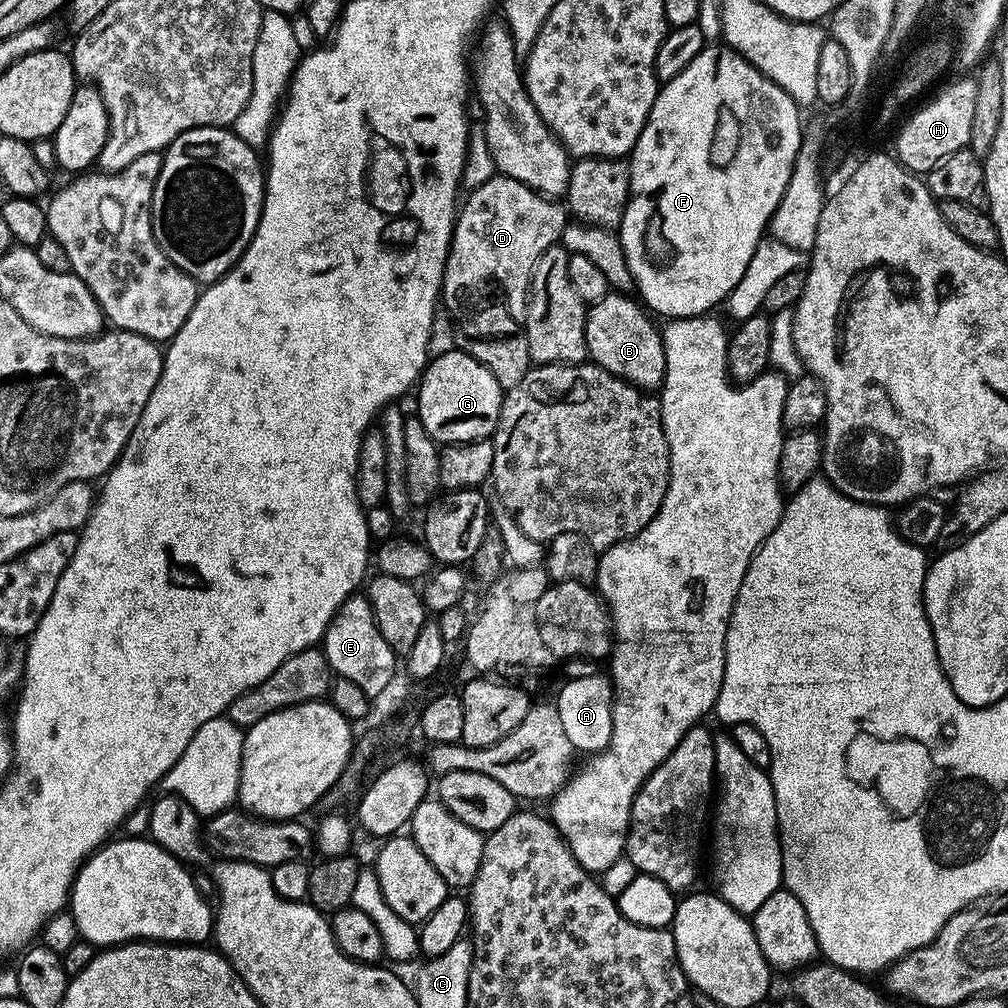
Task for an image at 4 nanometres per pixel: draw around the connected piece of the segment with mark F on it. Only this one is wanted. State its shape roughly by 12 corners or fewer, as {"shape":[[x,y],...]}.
{"shape":[[706,46],[657,91],[618,229],[639,299],[703,316],[790,182],[801,109]]}

